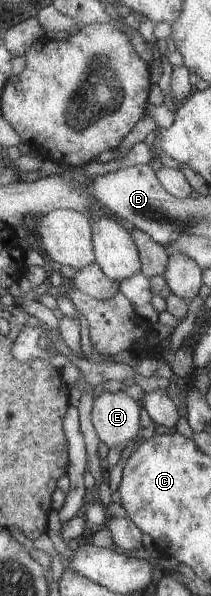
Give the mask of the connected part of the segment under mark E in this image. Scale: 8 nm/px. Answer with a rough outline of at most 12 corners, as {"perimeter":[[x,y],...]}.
{"perimeter":[[102,391],[91,405],[98,440],[120,452],[140,430],[136,402]]}

